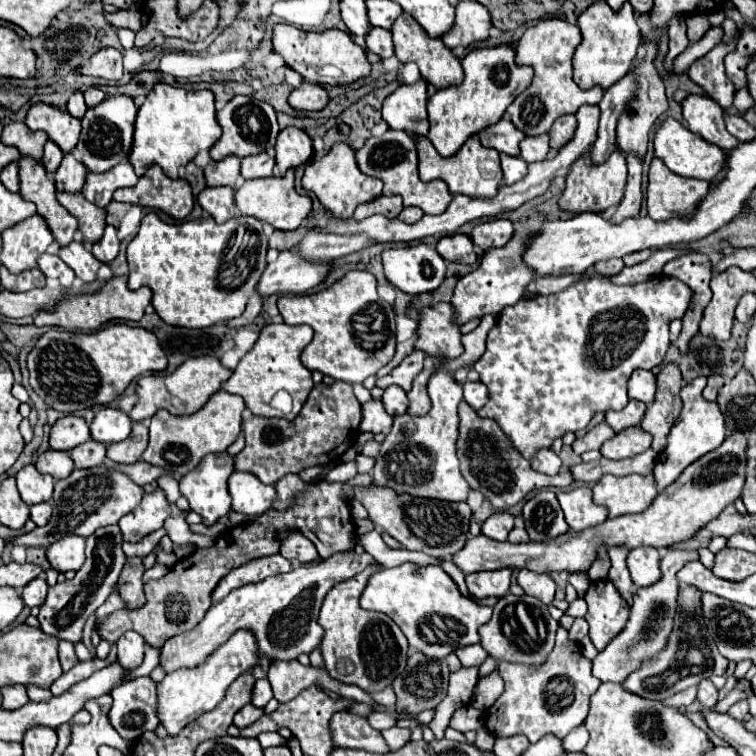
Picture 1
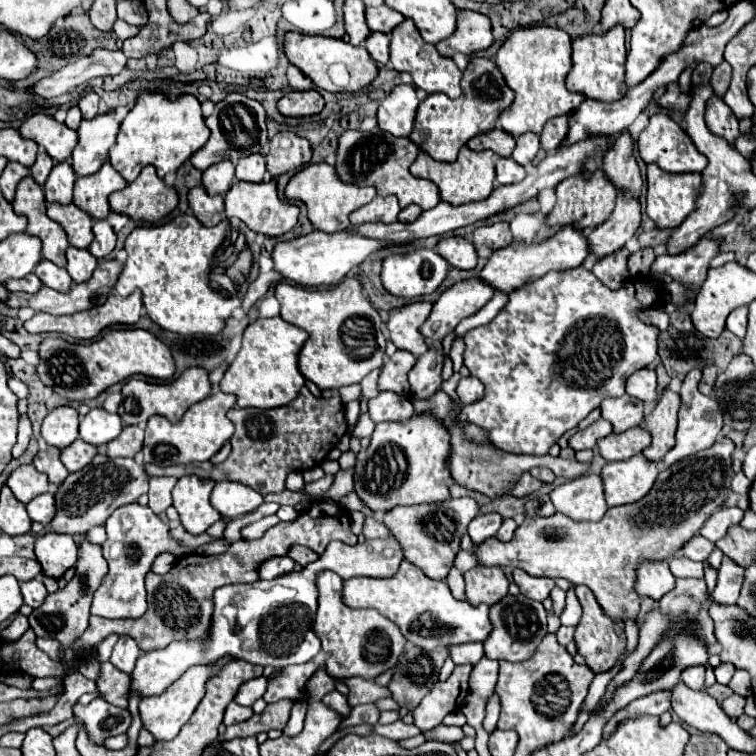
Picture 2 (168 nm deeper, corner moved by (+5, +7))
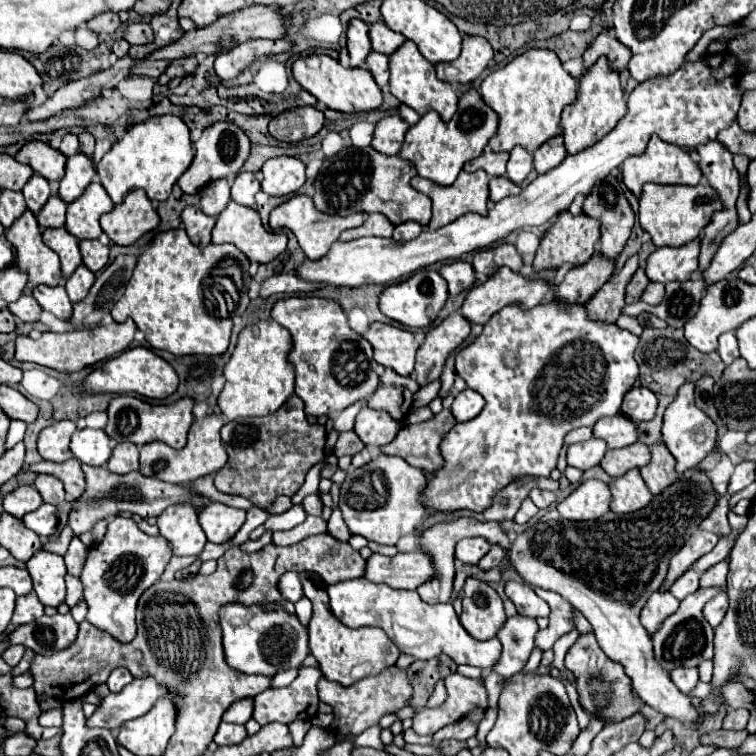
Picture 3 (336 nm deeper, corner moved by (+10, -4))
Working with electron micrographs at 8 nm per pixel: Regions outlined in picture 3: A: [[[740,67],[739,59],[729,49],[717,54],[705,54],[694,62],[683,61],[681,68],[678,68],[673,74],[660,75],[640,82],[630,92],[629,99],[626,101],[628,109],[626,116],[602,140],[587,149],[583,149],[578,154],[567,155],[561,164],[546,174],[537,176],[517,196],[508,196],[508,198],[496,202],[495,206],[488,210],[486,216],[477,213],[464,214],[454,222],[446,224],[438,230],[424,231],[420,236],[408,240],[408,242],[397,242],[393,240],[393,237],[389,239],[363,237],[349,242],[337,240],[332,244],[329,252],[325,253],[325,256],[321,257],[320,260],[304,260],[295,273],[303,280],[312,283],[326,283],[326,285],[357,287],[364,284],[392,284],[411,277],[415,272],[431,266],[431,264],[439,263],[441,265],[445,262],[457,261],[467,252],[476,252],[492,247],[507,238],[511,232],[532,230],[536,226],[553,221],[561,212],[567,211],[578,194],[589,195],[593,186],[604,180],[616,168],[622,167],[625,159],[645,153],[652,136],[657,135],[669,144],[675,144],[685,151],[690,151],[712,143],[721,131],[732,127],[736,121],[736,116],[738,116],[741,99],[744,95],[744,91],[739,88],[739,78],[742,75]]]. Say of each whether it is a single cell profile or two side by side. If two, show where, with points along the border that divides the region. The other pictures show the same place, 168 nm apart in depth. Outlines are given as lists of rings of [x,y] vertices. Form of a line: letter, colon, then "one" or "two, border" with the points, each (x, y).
A: one

